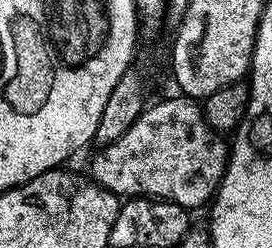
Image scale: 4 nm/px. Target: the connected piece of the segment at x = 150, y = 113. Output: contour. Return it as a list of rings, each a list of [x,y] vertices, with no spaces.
[[[179,99],[149,103],[138,122],[134,122],[118,142],[103,145],[92,164],[91,179],[121,198],[150,196],[153,200],[173,200],[189,210],[200,208],[204,203],[205,207],[215,197],[216,188],[224,177],[230,148],[225,137],[206,122],[201,105],[195,99]]]

